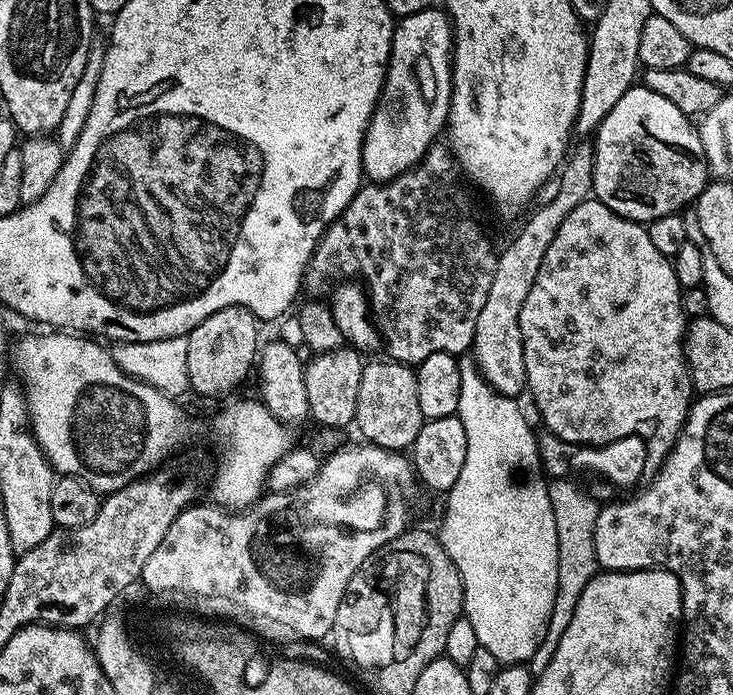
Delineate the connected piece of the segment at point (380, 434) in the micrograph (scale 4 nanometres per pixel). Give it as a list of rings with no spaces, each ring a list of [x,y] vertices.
[[[391,358],[365,363],[362,383],[358,385],[358,410],[354,428],[361,432],[367,443],[389,450],[411,449],[418,430],[422,430],[425,418],[418,406],[418,382],[416,372],[409,365]]]

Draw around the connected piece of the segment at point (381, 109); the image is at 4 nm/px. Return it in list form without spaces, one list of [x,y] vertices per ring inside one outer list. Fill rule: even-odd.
[[[433,6],[418,14],[399,17],[392,29],[392,45],[384,85],[374,114],[364,135],[362,162],[364,176],[372,182],[398,178],[410,170],[437,143],[436,136],[445,131],[448,108],[452,105],[452,21],[443,7]]]

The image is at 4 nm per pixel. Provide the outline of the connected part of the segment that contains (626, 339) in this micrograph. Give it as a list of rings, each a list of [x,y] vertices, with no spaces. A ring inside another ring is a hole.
[[[589,198],[582,201],[570,214],[566,214],[566,222],[558,226],[558,234],[554,234],[554,242],[550,242],[550,250],[546,250],[546,258],[542,258],[542,266],[538,269],[538,278],[534,278],[534,286],[530,286],[530,294],[526,294],[526,302],[522,305],[520,329],[522,330],[522,350],[526,358],[527,395],[532,395],[540,416],[544,419],[543,427],[564,440],[567,444],[599,446],[614,443],[615,440],[627,436],[640,436],[650,445],[648,464],[660,466],[680,438],[680,431],[688,421],[688,410],[692,407],[694,389],[692,375],[688,372],[688,364],[684,361],[684,330],[686,317],[680,301],[682,289],[672,269],[669,257],[658,254],[657,248],[650,243],[650,234],[643,223],[627,220],[614,210],[610,210],[598,199]]]

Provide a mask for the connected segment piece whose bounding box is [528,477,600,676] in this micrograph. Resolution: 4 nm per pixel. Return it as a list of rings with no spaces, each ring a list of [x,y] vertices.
[[[567,477],[553,479],[547,488],[550,495],[550,506],[554,512],[554,522],[558,531],[558,594],[555,595],[555,606],[551,610],[550,622],[547,623],[546,634],[531,656],[528,668],[533,675],[540,675],[550,664],[558,641],[566,632],[574,614],[578,598],[582,590],[589,584],[592,576],[597,573],[598,565],[594,554],[593,528],[597,521],[599,503],[595,503],[586,493],[580,492],[577,486]]]

